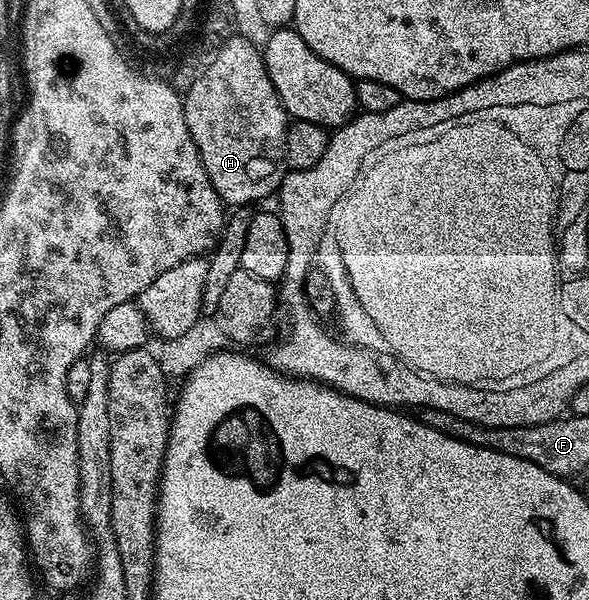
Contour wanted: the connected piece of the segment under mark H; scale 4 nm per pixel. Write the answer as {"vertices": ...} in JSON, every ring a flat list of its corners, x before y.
{"vertices":[[234,35,225,42,225,46,207,62,205,70,195,79,192,87,184,90,183,104,185,122,191,131,191,139,199,151,199,159,211,179,211,187,229,207,253,207,256,201,264,197,272,198,281,188,281,181,287,172,285,164,285,131,291,121,285,112,283,103,267,75,262,50,257,49,240,35]]}

